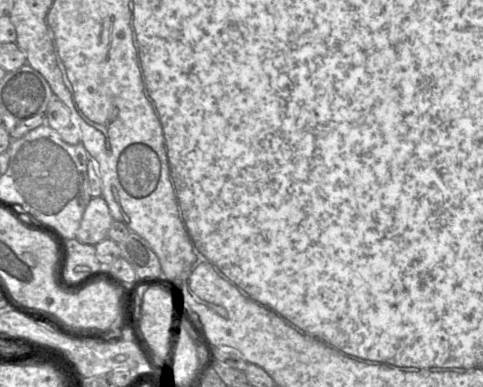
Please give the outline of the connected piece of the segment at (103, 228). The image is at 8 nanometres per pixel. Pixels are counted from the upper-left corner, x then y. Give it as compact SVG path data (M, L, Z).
M102 196L92 198L83 214L76 240L82 244L97 245L108 238L113 220L106 200Z

